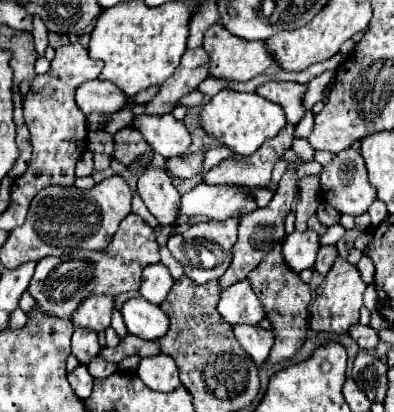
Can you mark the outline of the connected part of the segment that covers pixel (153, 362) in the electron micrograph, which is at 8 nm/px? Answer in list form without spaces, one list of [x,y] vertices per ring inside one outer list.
[[[168,355],[140,359],[136,375],[152,391],[164,391],[164,393],[168,393],[168,391],[174,391],[176,387],[180,387],[178,367],[176,367],[174,359],[168,357]]]

